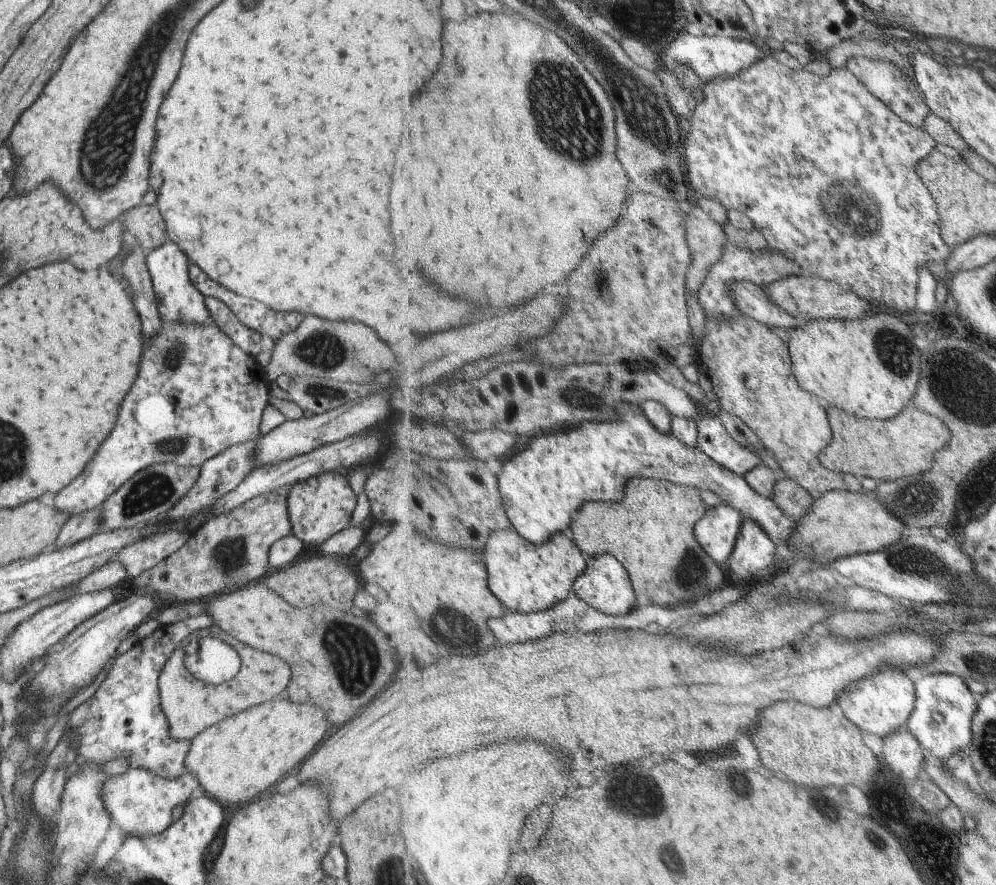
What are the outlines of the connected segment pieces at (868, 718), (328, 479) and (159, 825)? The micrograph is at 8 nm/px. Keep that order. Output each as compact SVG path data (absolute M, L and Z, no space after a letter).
M883 668L875 676L863 680L863 684L855 684L855 688L847 688L843 696L839 696L839 706L843 714L862 732L879 738L895 736L895 732L907 728L916 706L915 681L918 674L901 672L895 668Z
M329 471L294 482L284 495L291 535L298 538L305 548L319 546L331 535L343 530L355 508L356 493L349 486L346 473Z
M128 767L127 772L106 778L100 790L103 808L107 811L109 820L123 828L124 832L136 831L142 836L163 832L172 823L173 808L183 804L189 798L191 791L198 786L198 782L190 771L178 779L164 779L151 771Z

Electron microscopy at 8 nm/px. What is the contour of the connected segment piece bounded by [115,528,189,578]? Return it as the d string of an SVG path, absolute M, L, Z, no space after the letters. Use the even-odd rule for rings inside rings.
M171 529L155 533L146 539L124 546L115 556L123 564L126 576L135 578L139 573L149 570L160 560L173 554L187 540L189 532Z

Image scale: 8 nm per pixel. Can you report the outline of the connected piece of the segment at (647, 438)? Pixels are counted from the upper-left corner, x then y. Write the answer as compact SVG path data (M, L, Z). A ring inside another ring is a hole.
M622 400L616 406L616 414L618 415L617 420L585 421L580 427L532 437L532 441L525 450L504 462L498 480L513 529L517 529L532 543L539 545L546 543L555 532L563 532L571 526L571 520L573 520L571 512L579 510L581 504L589 500L619 502L625 498L625 488L633 478L651 477L695 487L699 490L711 490L718 494L723 502L726 502L725 504L739 509L743 516L756 520L773 539L779 552L783 553L785 550L790 552L788 540L794 538L794 532L798 531L798 524L785 514L773 499L751 488L744 477L735 474L732 470L725 468L725 465L707 456L707 453L703 452L699 446L686 446L672 432L658 431L643 410L636 408L633 403Z

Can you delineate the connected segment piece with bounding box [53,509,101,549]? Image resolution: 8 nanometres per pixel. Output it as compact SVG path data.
M97 510L85 511L80 515L73 515L66 519L55 537L53 548L60 549L74 545L97 533L101 526L98 524Z

